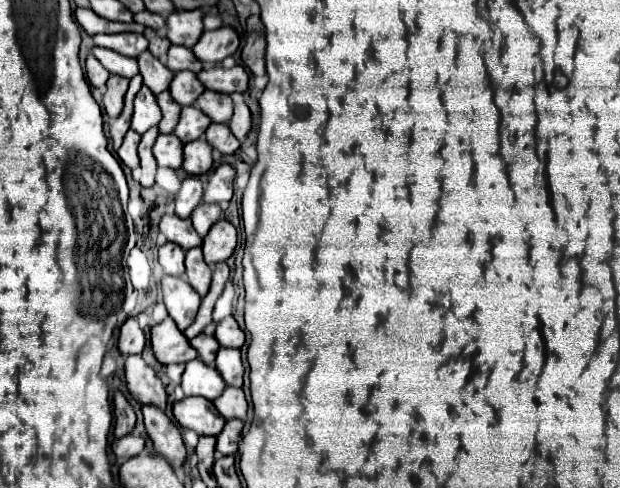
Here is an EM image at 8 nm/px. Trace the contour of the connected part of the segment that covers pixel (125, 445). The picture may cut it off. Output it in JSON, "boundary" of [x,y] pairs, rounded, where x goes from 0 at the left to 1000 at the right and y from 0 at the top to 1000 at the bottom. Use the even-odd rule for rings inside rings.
{"boundary":[[[211,887],[202,891],[202,895],[195,895],[195,900],[185,900],[185,904],[179,908],[179,924],[182,924],[185,936],[192,936],[192,941],[205,941],[205,936],[224,928],[227,920],[231,920],[231,895],[211,891]]]}

